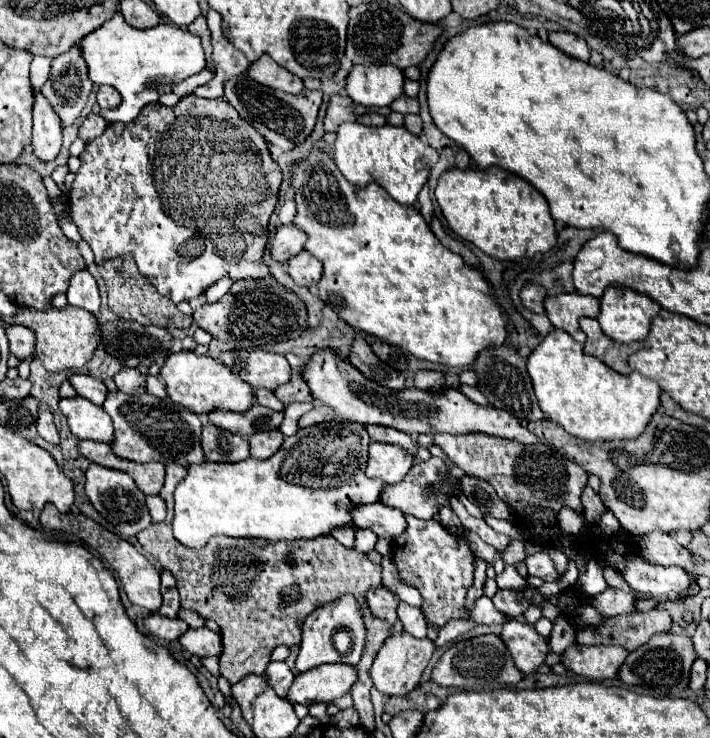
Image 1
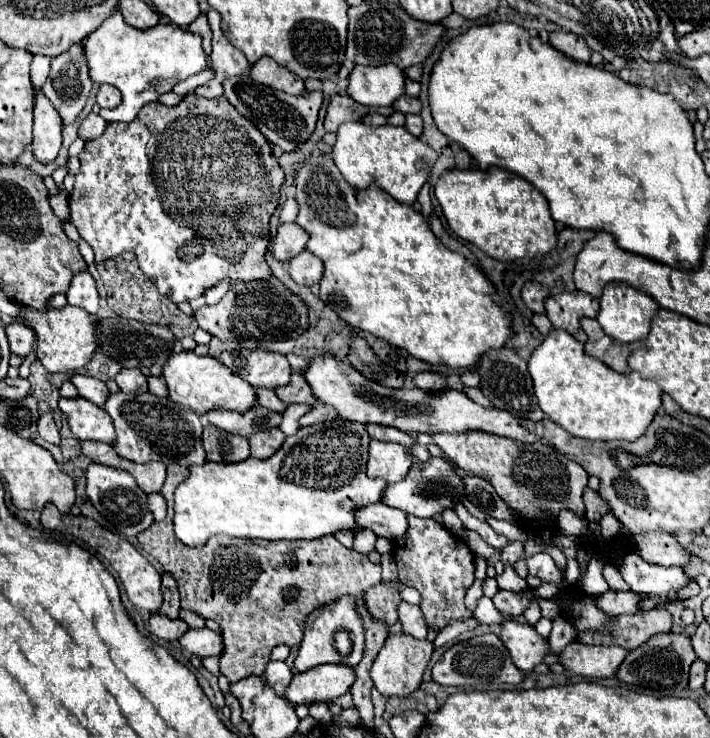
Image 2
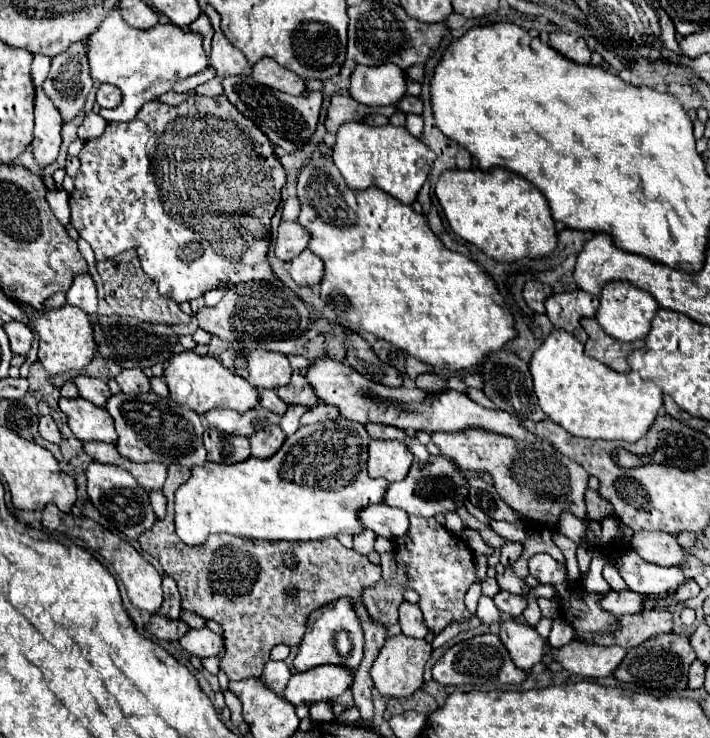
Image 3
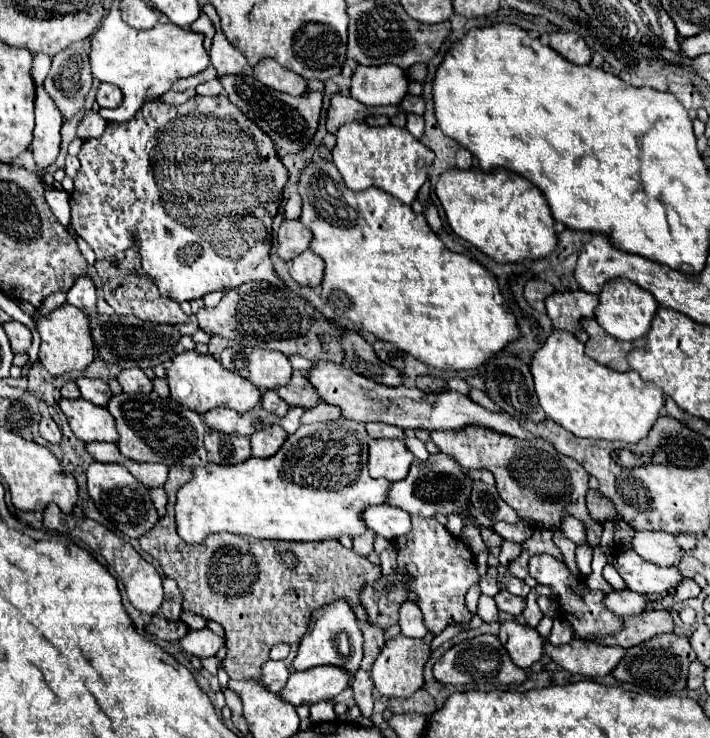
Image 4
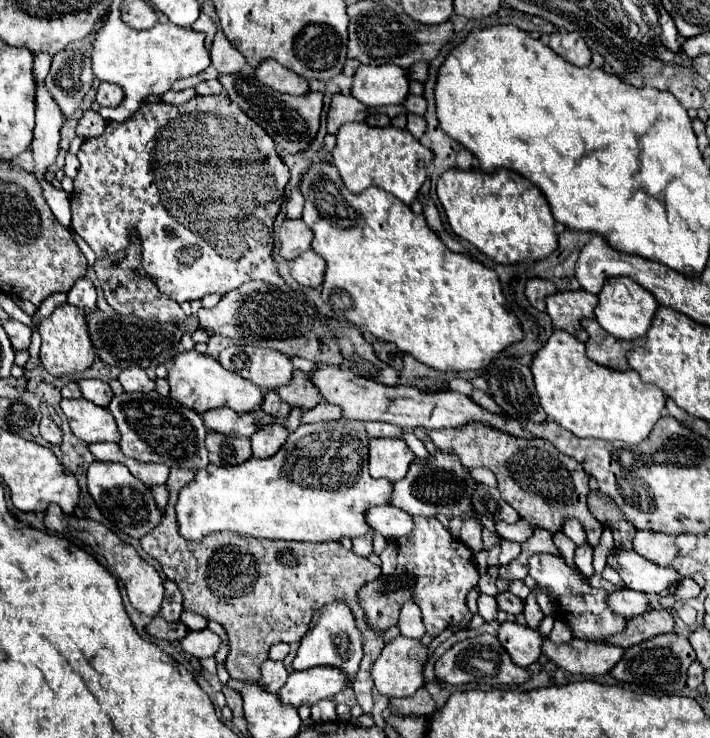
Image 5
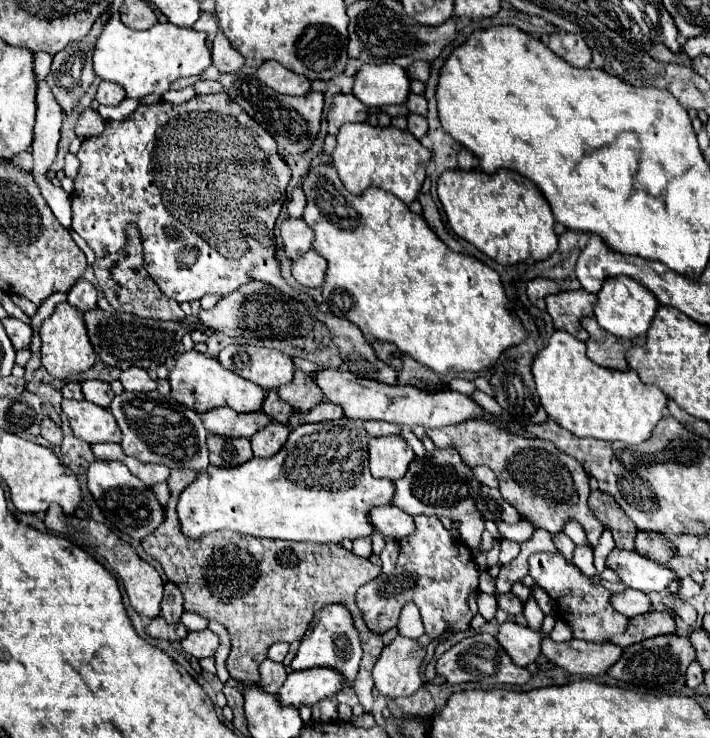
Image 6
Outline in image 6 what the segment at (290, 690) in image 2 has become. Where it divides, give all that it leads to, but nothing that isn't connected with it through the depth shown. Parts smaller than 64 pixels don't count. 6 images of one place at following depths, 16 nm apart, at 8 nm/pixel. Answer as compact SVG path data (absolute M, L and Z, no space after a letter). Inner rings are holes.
M312 668L290 672L286 682L278 688L276 698L282 706L314 706L324 698L340 692L340 676L330 668Z

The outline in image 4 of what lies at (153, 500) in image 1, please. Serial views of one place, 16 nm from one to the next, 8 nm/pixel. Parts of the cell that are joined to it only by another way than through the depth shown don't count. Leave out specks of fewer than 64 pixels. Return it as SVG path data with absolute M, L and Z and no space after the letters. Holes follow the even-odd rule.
M160 486L160 488L154 488L154 490L152 490L152 500L154 500L156 510L160 512L160 516L164 516L164 508L166 508L166 502L168 502L168 496L166 496L164 486Z

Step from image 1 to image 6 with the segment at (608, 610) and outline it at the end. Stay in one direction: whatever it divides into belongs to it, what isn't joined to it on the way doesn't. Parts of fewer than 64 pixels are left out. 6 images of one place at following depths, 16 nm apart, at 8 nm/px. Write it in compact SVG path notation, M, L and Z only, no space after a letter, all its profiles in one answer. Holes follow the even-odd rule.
M626 590L622 594L614 594L612 596L612 606L628 618L640 616L640 614L646 614L646 612L652 610L650 598L640 590Z

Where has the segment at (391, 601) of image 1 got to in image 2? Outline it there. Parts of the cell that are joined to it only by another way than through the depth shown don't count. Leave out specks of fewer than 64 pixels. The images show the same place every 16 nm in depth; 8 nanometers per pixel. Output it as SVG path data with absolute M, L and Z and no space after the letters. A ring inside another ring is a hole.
M364 592L364 602L374 620L394 624L398 620L398 604L402 602L398 592Z

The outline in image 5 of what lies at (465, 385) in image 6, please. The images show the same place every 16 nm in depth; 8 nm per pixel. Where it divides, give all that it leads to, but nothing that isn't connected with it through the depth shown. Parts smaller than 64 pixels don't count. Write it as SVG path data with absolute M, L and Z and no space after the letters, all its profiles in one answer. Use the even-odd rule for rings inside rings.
M454 378L449 383L448 386L450 390L457 391L461 394L470 396L473 391L473 385L465 379L462 378Z

